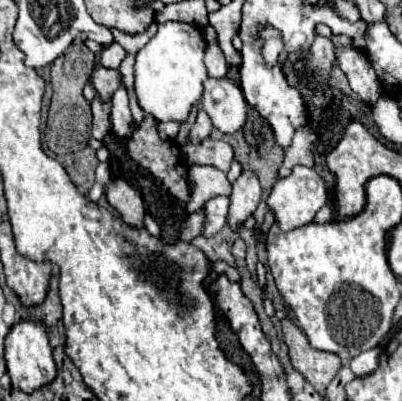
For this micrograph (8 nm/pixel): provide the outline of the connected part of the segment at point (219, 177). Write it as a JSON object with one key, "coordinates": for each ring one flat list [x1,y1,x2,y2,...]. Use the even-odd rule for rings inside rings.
{"coordinates":[[193,164,189,166,189,180,193,184,193,194,189,204,185,206,187,214,197,212,207,200,215,196,229,196,231,184,225,178,225,172,213,168,213,166,201,166]]}

